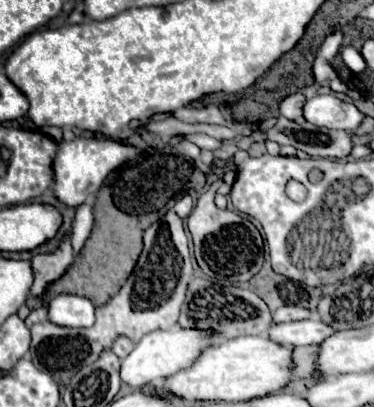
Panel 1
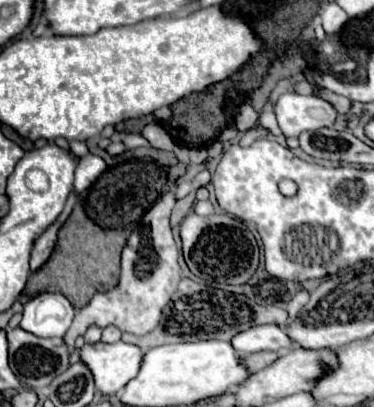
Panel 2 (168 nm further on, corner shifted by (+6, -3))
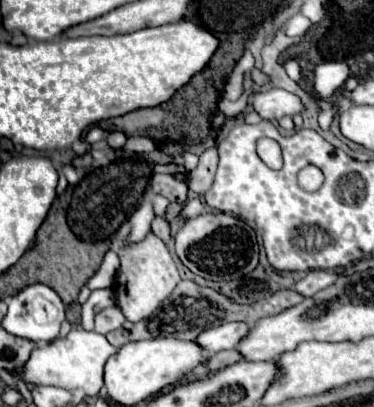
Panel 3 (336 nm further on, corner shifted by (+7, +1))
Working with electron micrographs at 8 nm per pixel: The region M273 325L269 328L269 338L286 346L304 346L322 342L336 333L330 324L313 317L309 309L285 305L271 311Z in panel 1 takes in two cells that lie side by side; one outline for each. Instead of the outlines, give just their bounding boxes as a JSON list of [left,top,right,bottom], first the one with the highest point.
[[271,305,313,325],[269,317,336,346]]

